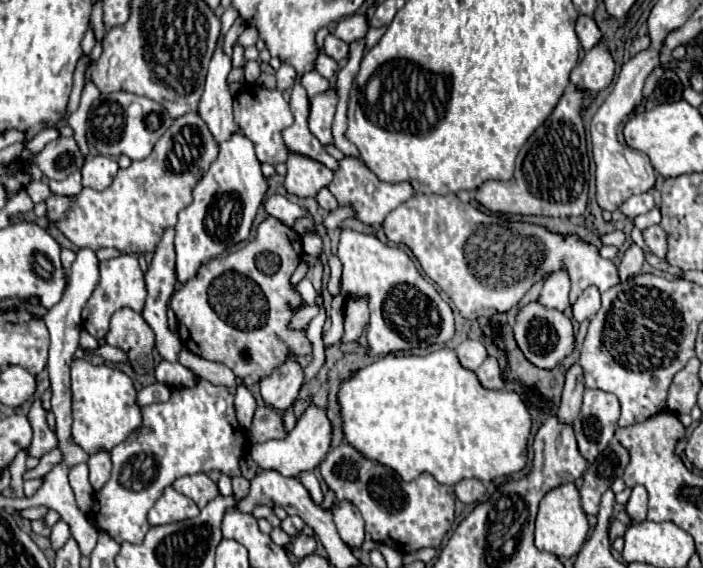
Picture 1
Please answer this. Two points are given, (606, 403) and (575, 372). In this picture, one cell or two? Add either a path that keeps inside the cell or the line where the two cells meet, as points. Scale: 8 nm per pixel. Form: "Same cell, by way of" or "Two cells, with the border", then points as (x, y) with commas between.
Two cells, with the border (573, 425), (574, 420), (580, 413), (583, 404), (583, 395), (587, 389)

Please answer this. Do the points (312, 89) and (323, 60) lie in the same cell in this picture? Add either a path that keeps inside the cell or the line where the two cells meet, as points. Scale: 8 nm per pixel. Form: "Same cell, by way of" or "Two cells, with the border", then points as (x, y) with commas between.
Two cells, with the border (316, 70), (324, 78), (327, 78), (329, 80)

